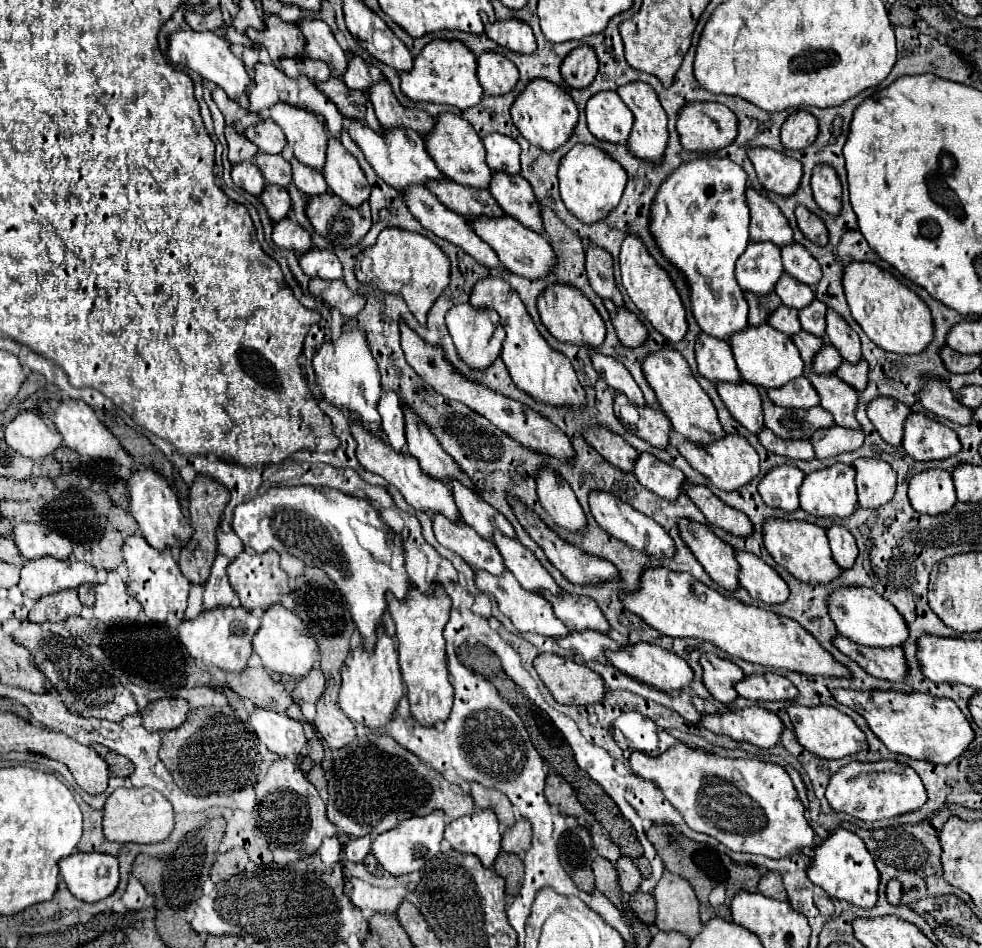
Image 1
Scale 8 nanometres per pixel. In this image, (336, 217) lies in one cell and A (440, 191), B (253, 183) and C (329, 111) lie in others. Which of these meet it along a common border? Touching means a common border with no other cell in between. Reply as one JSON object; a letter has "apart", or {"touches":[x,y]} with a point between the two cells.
{"A":"apart","B":"apart","C":"apart"}

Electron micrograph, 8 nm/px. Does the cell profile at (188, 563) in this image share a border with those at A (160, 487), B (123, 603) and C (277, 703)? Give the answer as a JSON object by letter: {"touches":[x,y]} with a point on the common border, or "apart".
{"A":{"touches":[192,532]},"B":"apart","C":"apart"}

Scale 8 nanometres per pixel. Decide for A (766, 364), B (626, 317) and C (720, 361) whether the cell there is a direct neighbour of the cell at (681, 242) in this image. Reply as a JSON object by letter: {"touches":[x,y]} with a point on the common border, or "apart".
{"A":{"touches":[736,331]},"B":"apart","C":{"touches":[714,336]}}

